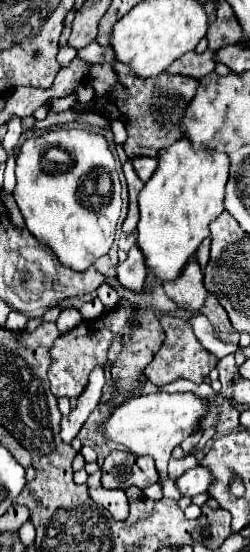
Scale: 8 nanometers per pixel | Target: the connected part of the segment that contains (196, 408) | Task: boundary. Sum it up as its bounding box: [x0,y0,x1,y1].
[105,393,209,483]

